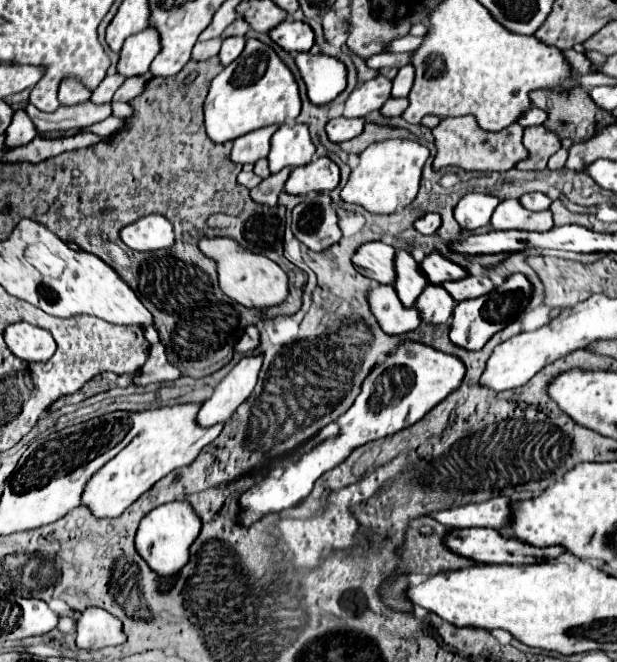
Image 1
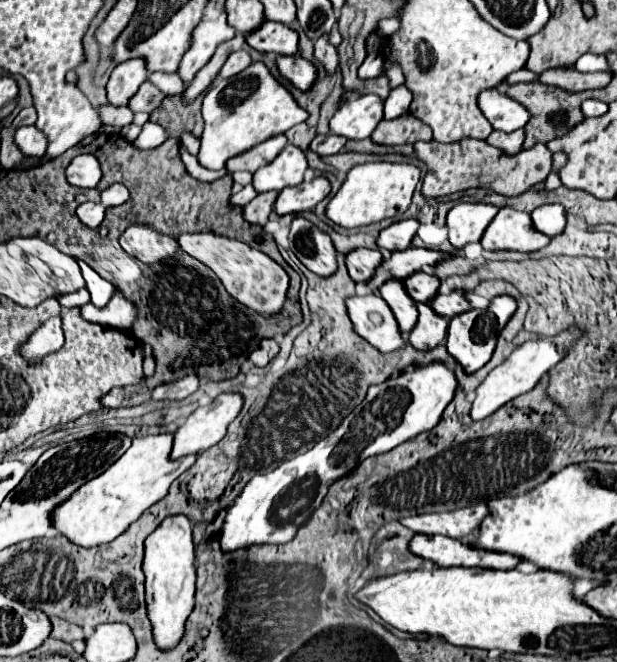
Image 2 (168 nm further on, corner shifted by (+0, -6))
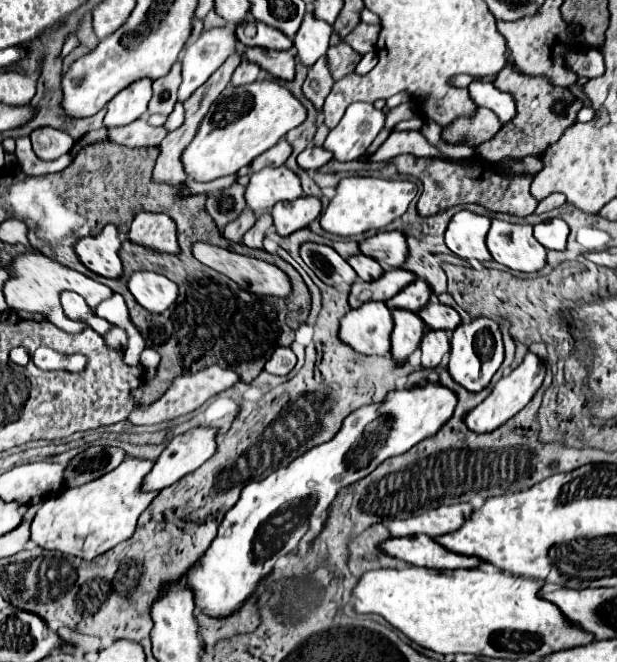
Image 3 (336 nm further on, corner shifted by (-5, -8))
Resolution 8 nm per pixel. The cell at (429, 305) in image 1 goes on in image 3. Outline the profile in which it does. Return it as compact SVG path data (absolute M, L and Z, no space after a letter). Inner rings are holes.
M429 329L423 335L421 351L423 351L423 357L421 357L423 367L433 367L435 369L441 363L441 359L445 357L445 353L449 351L449 337L447 337L447 333L441 331L441 329Z

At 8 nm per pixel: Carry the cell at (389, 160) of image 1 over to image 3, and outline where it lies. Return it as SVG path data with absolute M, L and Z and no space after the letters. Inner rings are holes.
M347 177L337 185L337 193L329 201L327 209L323 209L319 221L325 231L341 237L353 237L369 229L383 229L407 211L415 195L417 185L413 181L391 181L383 177Z

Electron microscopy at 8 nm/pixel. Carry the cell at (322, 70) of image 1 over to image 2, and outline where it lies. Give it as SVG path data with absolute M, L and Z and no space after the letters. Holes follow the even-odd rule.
M280 55L276 57L276 67L280 75L286 77L300 91L308 91L316 81L316 67L310 61L302 59L300 55L290 55L290 57Z

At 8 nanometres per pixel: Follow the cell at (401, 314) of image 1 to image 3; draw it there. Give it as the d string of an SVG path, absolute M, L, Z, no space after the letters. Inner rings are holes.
M371 301L367 305L361 305L359 309L351 309L343 319L341 319L341 331L339 337L351 345L357 353L363 355L389 355L391 351L391 329L393 329L393 317L389 307L383 301Z

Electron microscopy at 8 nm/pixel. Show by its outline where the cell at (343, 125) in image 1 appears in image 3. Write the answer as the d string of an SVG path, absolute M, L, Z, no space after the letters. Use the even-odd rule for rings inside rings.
M313 145L313 147L305 149L303 153L299 153L297 163L299 163L299 167L303 167L303 169L319 169L319 167L327 165L331 159L333 159L333 155L331 155L327 149Z

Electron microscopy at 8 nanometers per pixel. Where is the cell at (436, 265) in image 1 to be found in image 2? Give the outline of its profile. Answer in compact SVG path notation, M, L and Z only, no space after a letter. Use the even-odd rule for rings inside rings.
M414 273L410 275L410 279L404 279L404 287L406 287L406 293L416 301L416 303L428 303L436 293L438 293L438 287L440 287L440 281L438 277L434 275L428 275L428 273Z

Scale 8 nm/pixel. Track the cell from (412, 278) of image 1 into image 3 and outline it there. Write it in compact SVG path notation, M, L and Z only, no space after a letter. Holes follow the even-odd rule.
M391 309L395 329L391 335L391 355L405 363L407 357L419 347L419 341L427 329L425 321L409 309Z

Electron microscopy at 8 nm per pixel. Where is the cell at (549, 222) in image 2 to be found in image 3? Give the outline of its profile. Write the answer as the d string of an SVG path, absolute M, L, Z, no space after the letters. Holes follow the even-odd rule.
M555 217L555 219L549 219L549 221L535 225L535 239L545 249L563 251L565 243L567 243L567 235L569 235L569 227L561 217Z

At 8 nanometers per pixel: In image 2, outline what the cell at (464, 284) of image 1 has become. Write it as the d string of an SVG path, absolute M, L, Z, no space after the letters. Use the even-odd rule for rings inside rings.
M450 291L450 293L438 293L432 301L430 307L434 307L436 315L442 315L444 319L452 319L460 313L464 313L466 309L470 309L470 303L466 301L462 291Z

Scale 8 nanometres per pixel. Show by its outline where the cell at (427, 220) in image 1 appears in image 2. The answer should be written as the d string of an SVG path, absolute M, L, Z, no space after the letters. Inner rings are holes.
M404 219L404 221L392 223L390 227L386 227L386 229L380 231L380 235L376 239L378 249L386 249L386 251L402 251L402 249L408 249L412 237L416 235L418 225L420 223L416 219Z

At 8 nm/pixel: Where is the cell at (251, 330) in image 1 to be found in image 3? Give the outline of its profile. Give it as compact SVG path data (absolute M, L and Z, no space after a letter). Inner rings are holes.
M281 347L281 349L275 349L271 359L265 363L265 371L273 375L287 375L293 369L295 361L297 361L295 353L289 347Z

